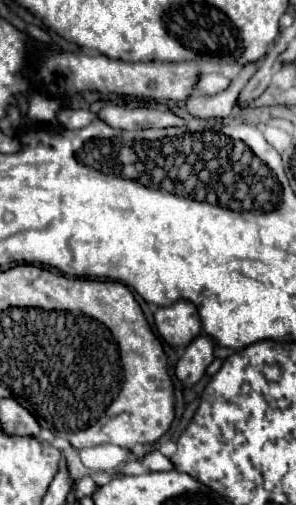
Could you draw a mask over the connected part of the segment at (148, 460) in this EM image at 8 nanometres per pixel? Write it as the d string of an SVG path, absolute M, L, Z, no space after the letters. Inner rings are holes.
M158 450L146 454L146 456L142 458L142 464L144 464L146 468L154 470L154 472L160 472L160 470L172 470L172 468L174 468L174 464L172 464L162 452L158 452Z

